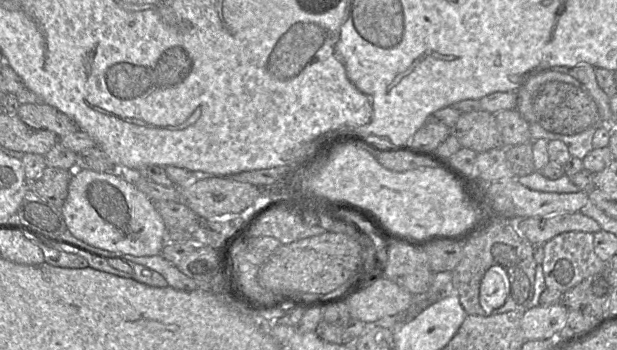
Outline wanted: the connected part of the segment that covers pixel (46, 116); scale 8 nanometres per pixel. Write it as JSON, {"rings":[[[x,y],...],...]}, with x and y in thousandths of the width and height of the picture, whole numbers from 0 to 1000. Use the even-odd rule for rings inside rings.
{"rings":[[[34,297],[28,329],[44,357],[81,371],[94,389],[128,371],[126,357],[113,334],[79,297]]]}

